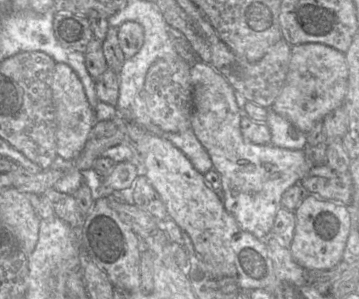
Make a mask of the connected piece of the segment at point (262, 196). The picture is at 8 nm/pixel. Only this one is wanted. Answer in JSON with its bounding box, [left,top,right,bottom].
[190,61,313,239]

